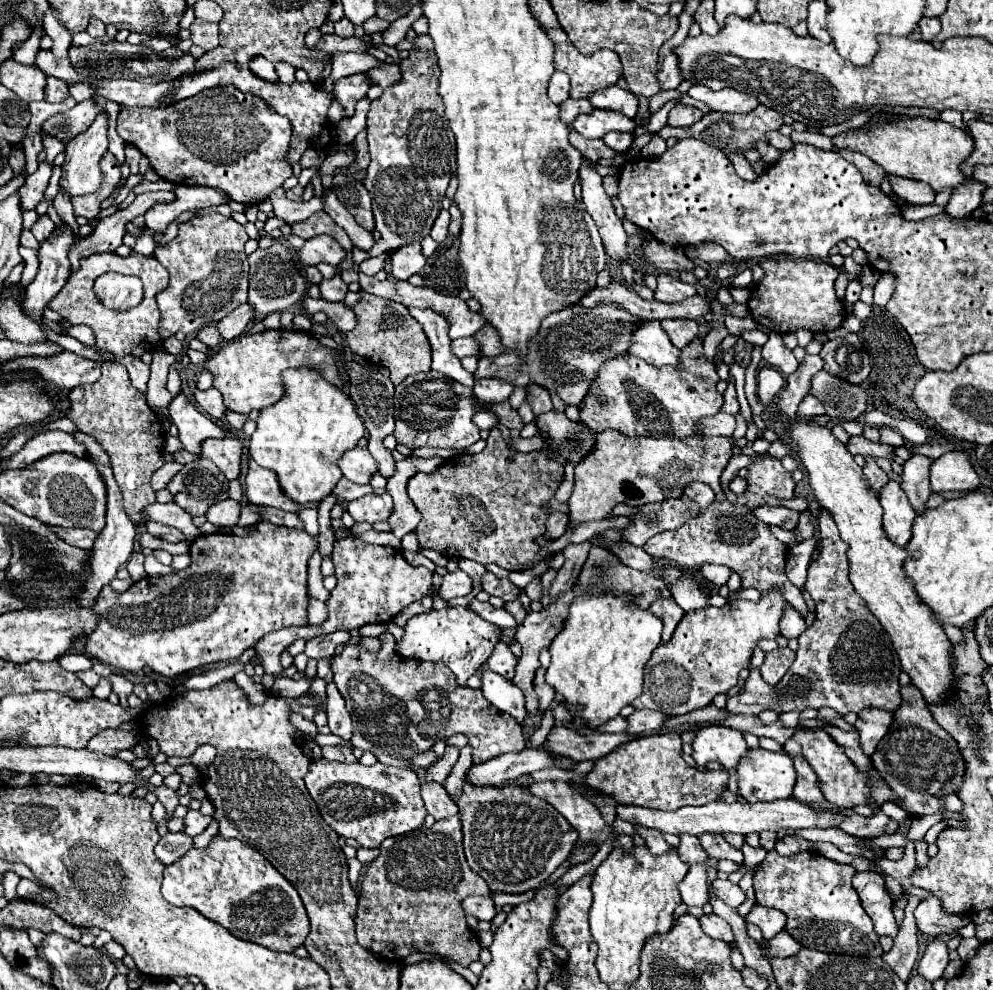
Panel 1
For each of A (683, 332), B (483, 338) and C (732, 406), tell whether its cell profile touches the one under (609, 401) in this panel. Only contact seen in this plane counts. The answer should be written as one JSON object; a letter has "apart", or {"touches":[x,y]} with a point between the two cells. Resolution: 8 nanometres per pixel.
{"A":{"touches":[690,341]},"B":"apart","C":{"touches":[722,403]}}

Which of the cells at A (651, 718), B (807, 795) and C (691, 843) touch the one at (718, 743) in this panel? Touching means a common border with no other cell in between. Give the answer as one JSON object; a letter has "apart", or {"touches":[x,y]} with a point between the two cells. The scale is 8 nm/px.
{"A":"apart","B":"apart","C":"apart"}

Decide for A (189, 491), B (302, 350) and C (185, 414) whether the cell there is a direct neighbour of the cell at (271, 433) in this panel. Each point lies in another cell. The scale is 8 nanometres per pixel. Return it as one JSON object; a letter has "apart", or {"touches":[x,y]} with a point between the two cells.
{"A":"apart","B":{"touches":[305,367]},"C":"apart"}

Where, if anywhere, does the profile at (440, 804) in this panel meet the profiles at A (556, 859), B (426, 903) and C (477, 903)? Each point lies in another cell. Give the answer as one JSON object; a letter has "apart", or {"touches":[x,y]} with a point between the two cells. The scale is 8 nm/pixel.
{"A":{"touches":[456,804]},"B":{"touches":[447,818]},"C":"apart"}

